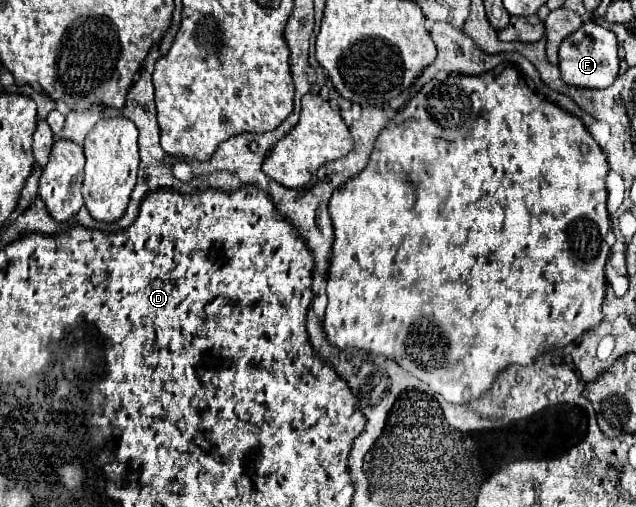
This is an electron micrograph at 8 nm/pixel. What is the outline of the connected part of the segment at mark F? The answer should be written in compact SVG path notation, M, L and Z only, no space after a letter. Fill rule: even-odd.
M584 22L584 26L566 38L560 46L560 74L568 84L582 86L582 88L608 88L614 78L618 76L618 40L616 34L598 26L596 22Z

